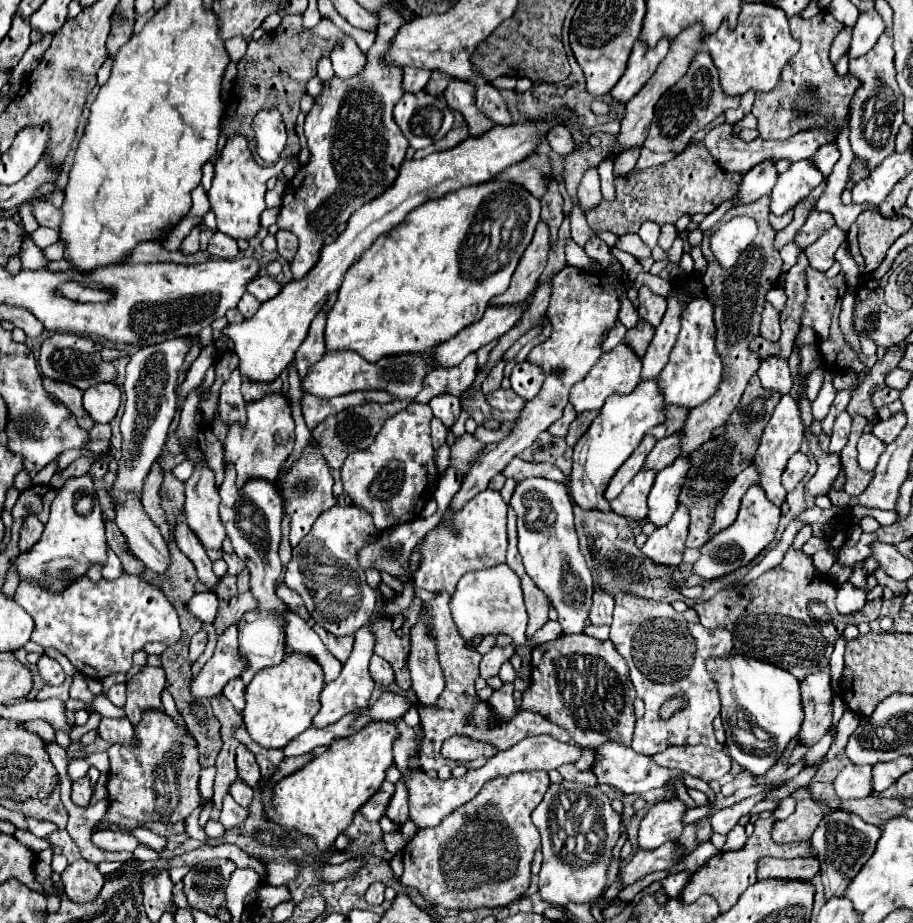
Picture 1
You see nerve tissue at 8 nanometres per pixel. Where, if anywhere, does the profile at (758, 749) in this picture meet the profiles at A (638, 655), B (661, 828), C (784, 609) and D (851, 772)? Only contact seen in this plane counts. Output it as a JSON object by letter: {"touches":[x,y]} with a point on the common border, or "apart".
{"A":{"touches":[715,680]},"B":"apart","C":{"touches":[770,663]},"D":"apart"}

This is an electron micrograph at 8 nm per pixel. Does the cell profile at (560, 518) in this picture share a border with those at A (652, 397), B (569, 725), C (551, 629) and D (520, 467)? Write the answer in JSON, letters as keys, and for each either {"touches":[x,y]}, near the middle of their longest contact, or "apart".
{"A":{"touches":[569,494]},"B":{"touches":[573,633]},"C":{"touches":[560,625]},"D":{"touches":[544,478]}}

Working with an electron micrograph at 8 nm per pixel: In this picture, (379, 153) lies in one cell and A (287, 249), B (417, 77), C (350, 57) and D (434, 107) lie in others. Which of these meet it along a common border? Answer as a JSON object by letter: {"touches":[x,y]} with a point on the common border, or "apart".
{"A":{"touches":[297,239]},"B":{"touches":[401,82]},"C":{"touches":[354,75]},"D":{"touches":[397,123]}}

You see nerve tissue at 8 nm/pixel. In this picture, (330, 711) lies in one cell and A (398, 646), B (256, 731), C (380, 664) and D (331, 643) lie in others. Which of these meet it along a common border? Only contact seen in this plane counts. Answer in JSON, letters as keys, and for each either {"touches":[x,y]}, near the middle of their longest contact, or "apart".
{"A":{"touches":[374,639]},"B":{"touches":[319,703]},"C":{"touches":[368,670]},"D":{"touches":[351,650]}}

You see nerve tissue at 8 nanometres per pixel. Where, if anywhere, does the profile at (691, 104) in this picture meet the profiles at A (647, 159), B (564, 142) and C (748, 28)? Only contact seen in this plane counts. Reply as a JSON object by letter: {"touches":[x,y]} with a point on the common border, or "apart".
{"A":{"touches":[658,151]},"B":"apart","C":{"touches":[719,74]}}

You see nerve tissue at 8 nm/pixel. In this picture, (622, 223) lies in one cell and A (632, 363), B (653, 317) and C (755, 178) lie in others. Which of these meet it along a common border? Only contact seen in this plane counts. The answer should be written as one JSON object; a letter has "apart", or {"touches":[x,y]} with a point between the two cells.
{"A":"apart","B":"apart","C":{"touches":[738,187]}}

